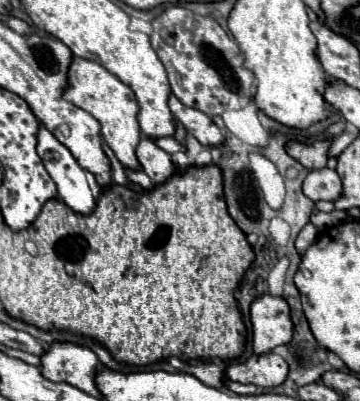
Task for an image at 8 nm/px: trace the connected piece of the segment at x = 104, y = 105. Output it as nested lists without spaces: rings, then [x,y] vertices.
[[[72,57],[70,69],[68,69],[68,87],[64,89],[62,95],[66,101],[82,107],[90,115],[94,115],[102,127],[102,139],[108,143],[108,147],[114,151],[120,163],[128,169],[140,169],[138,159],[134,155],[138,141],[142,139],[136,115],[138,115],[138,105],[132,89],[124,85],[116,75],[112,75],[108,69],[104,69],[100,63],[92,59],[82,59],[82,57]]]

